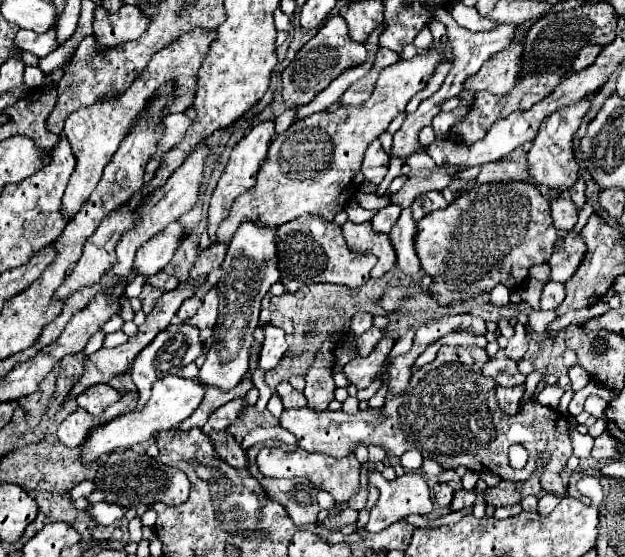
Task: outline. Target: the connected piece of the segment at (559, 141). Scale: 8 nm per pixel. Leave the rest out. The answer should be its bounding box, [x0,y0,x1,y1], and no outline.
[527,95,595,191]

